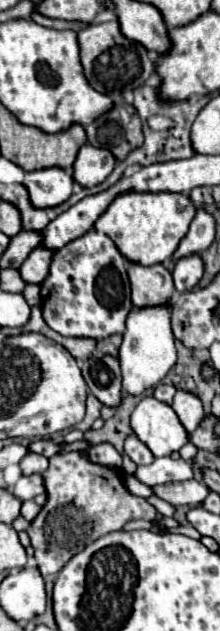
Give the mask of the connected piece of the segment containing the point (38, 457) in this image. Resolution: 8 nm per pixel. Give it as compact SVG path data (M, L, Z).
M30 452L30 454L24 456L20 466L22 466L22 474L32 474L32 472L42 474L48 468L48 458L42 456L42 454L32 454Z

